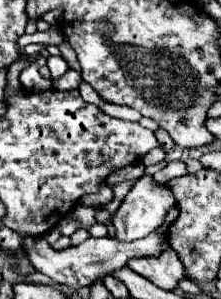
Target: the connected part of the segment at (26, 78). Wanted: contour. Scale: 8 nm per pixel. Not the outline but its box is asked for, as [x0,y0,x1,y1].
[20,66,52,92]

